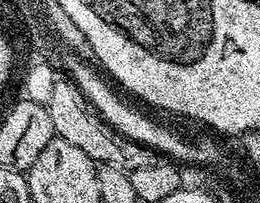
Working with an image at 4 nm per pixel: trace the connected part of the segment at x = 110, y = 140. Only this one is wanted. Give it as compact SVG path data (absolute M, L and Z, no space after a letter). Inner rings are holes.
M57 78L52 87L51 98L44 104L47 114L51 114L53 135L66 142L71 142L76 149L83 150L87 158L97 165L119 166L125 172L140 170L151 166L159 159L159 153L147 145L125 137L115 126L109 125L99 110L85 96L83 90L69 78Z

